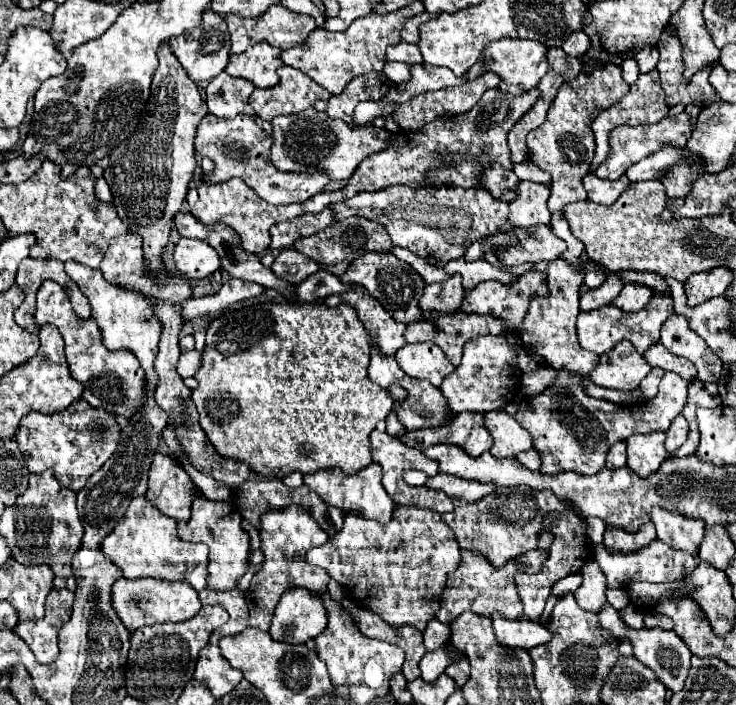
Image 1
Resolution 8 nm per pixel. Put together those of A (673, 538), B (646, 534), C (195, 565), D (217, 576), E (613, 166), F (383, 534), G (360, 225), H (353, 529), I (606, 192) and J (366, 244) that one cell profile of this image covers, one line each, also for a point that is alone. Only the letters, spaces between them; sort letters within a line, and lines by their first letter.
A
B
C
D
E
F H
G J
I

